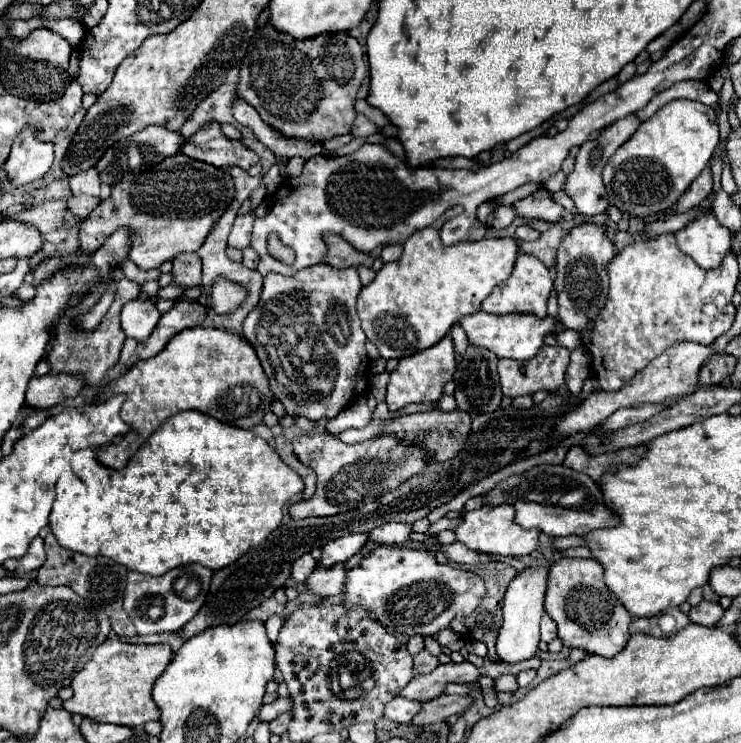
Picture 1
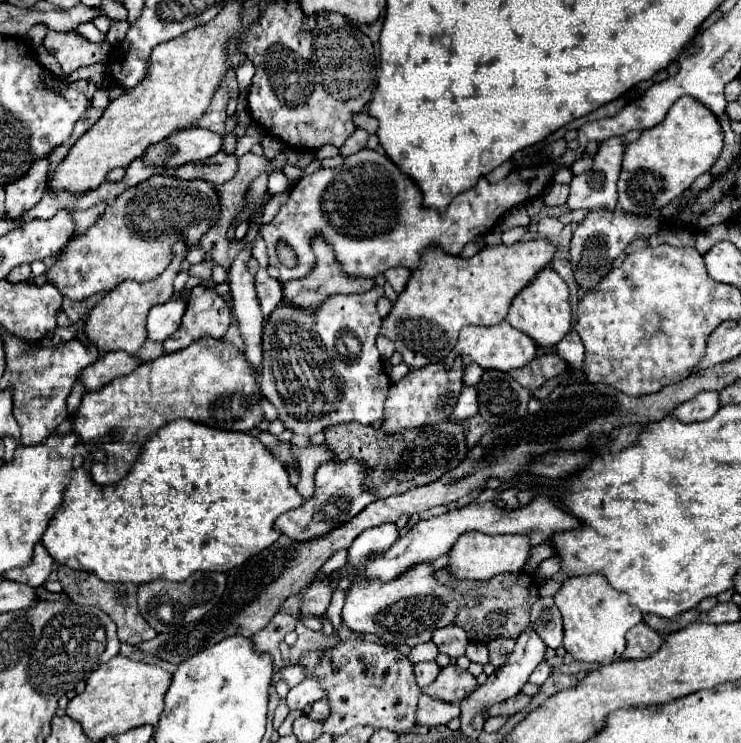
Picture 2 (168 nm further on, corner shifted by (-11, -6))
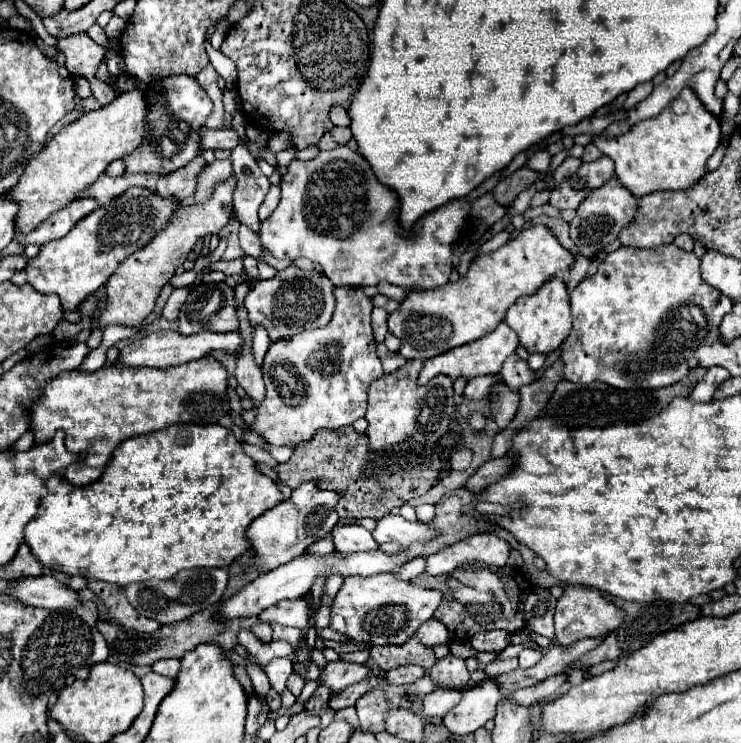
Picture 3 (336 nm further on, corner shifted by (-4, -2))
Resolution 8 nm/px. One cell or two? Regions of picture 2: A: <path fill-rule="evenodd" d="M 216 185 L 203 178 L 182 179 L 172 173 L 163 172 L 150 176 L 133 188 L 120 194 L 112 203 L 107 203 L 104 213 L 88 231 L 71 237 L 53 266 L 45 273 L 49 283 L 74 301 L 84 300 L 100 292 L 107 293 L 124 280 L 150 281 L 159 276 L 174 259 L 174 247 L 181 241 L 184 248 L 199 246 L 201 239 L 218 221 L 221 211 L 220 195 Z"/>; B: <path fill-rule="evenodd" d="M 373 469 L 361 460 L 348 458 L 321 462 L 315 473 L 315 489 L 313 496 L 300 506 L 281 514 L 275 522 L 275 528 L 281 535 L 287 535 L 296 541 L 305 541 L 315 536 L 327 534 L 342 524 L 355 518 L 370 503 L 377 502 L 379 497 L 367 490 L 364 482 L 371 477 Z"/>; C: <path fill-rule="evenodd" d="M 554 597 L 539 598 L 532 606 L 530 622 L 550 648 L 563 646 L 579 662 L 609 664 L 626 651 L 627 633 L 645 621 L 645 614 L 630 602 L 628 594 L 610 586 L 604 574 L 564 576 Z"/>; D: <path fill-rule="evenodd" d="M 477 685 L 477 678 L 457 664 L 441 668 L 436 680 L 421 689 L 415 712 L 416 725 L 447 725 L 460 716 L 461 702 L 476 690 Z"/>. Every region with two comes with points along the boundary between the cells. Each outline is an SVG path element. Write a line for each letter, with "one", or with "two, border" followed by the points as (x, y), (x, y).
A: one
B: one
C: two, border (553, 598), (561, 618), (563, 645)
D: two, border (421, 694), (423, 693), (452, 704), (459, 704)

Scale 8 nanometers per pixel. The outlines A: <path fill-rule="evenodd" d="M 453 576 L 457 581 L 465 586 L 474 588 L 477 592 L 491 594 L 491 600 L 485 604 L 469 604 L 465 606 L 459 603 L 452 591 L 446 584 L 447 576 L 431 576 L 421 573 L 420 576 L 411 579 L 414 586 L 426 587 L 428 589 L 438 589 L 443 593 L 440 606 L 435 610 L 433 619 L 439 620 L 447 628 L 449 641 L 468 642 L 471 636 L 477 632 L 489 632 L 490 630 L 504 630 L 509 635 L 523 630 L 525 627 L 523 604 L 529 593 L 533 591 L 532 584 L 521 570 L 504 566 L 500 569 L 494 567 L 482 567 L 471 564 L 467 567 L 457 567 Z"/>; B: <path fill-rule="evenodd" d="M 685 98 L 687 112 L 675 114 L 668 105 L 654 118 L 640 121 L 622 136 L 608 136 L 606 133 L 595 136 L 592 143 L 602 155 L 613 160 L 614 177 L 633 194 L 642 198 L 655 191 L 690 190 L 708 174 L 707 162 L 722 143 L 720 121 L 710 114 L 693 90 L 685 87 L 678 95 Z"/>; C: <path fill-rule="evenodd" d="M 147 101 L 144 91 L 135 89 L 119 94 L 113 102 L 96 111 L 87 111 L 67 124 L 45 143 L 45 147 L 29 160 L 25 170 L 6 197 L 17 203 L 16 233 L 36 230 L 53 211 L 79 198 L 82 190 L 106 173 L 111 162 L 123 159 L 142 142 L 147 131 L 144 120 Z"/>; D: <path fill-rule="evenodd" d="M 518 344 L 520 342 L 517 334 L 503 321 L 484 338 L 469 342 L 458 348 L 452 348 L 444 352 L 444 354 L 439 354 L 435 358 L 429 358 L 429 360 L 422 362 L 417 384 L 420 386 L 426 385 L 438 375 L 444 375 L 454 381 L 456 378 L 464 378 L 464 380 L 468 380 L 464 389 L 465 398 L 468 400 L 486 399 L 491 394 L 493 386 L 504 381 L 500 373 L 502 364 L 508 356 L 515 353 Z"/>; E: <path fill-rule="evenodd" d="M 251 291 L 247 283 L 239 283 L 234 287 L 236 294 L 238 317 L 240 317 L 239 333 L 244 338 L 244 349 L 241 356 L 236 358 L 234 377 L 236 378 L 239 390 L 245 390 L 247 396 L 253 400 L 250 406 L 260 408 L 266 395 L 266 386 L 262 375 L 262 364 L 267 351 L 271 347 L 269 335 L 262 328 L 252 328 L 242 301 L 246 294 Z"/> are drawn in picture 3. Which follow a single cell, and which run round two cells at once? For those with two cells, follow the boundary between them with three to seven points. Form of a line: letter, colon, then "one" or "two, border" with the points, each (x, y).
A: one
B: one
C: one
D: two, border (499, 373), (477, 375), (468, 381)
E: two, border (254, 329), (251, 341), (252, 357), (254, 363), (261, 369)

